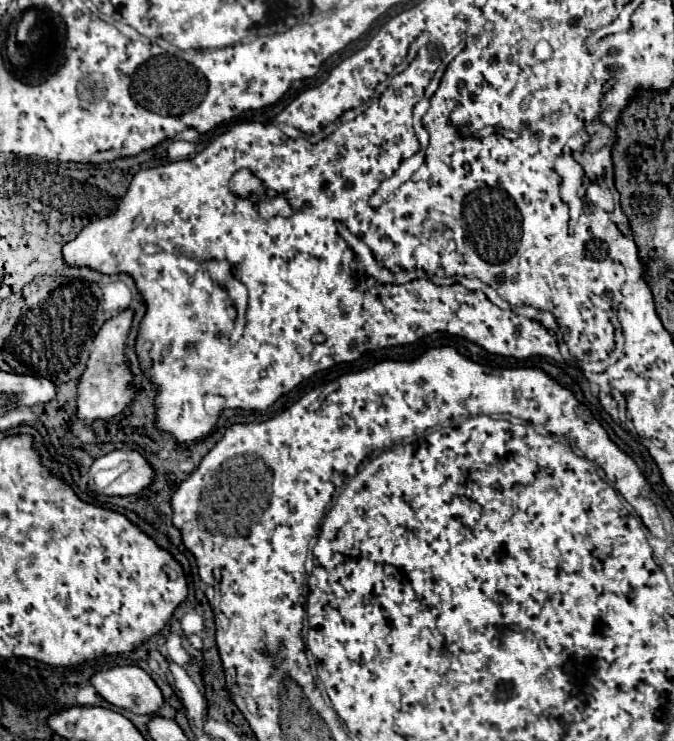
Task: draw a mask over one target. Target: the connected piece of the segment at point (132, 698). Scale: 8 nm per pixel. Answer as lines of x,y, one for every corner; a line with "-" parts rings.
115,666
95,672
91,686
113,706
135,714
155,714
163,706
163,694
151,676
139,666

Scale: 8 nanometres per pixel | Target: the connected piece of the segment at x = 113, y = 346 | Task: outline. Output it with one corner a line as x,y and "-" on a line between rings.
123,310
115,318
107,320
95,334
85,372
83,376
79,376
79,382
77,382
77,418
79,420
95,422
95,420
113,418
137,394
135,388
129,386
131,372
127,368
127,358
125,358
125,342
131,328
131,320
133,320
133,312

